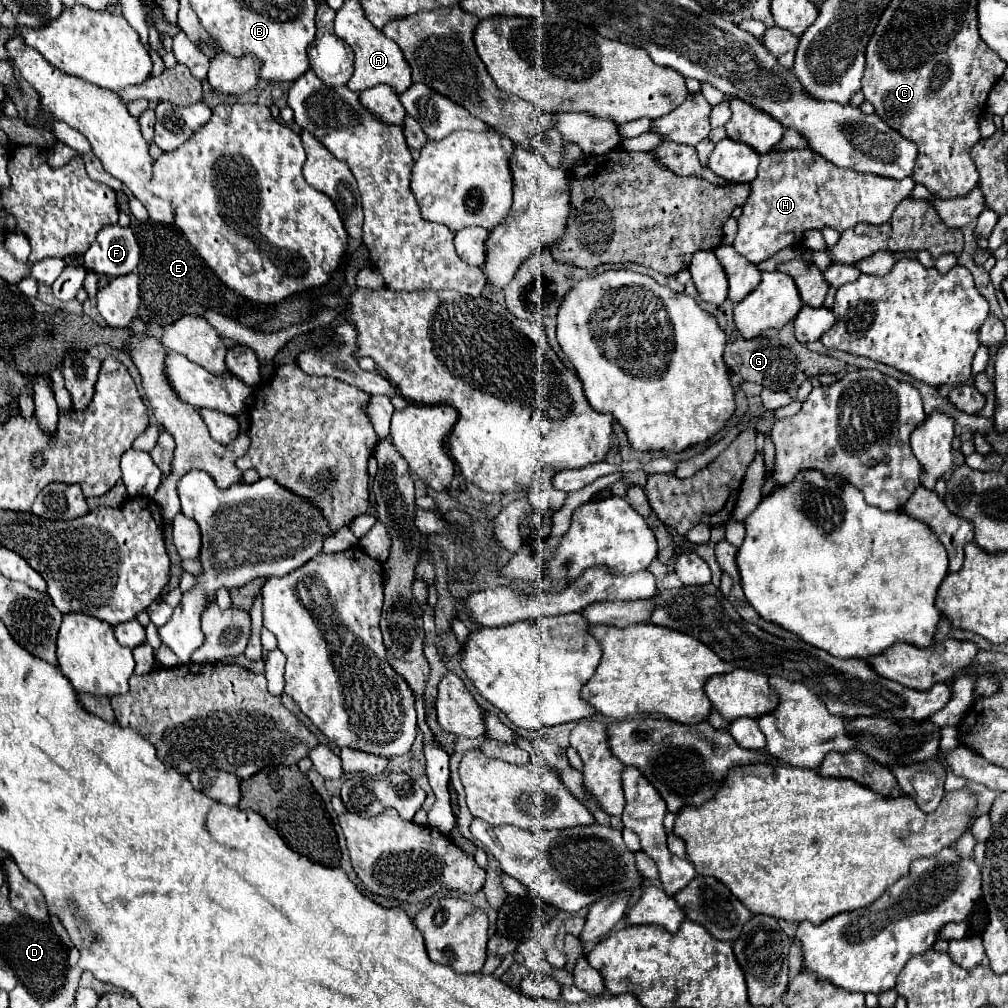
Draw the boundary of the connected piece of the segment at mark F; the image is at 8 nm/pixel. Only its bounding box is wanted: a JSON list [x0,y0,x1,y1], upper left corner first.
[83,224,141,278]

